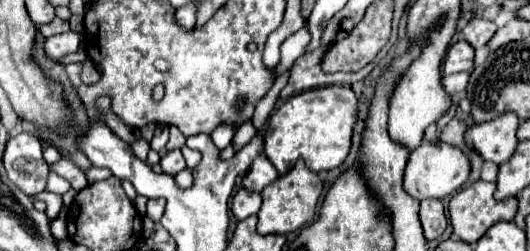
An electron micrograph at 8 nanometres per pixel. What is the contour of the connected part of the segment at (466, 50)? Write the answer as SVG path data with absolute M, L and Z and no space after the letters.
M458 41L454 43L444 59L444 75L460 73L460 71L470 71L474 67L474 49L468 41Z

